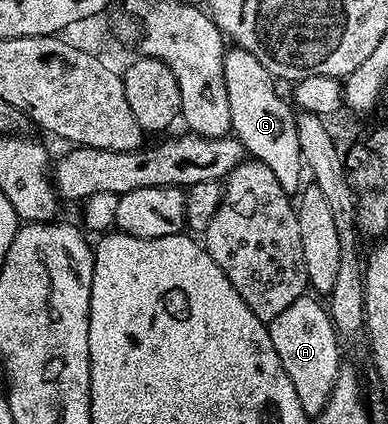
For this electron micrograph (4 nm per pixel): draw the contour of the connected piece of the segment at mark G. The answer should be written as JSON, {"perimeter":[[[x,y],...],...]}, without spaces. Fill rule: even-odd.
{"perimeter":[[[236,47],[230,48],[225,54],[225,82],[227,83],[227,99],[231,102],[231,133],[240,141],[246,154],[254,161],[262,161],[267,167],[271,167],[271,172],[275,174],[275,179],[279,179],[279,187],[283,187],[283,191],[290,195],[296,194],[302,188],[303,180],[301,181],[301,173],[303,174],[303,162],[301,159],[301,152],[299,151],[299,135],[297,134],[297,118],[294,110],[291,108],[290,102],[285,101],[277,94],[275,78],[273,74],[267,71],[267,67],[263,67],[263,63],[259,63],[259,59],[255,59],[255,55],[251,55],[251,51],[245,51]]]}

